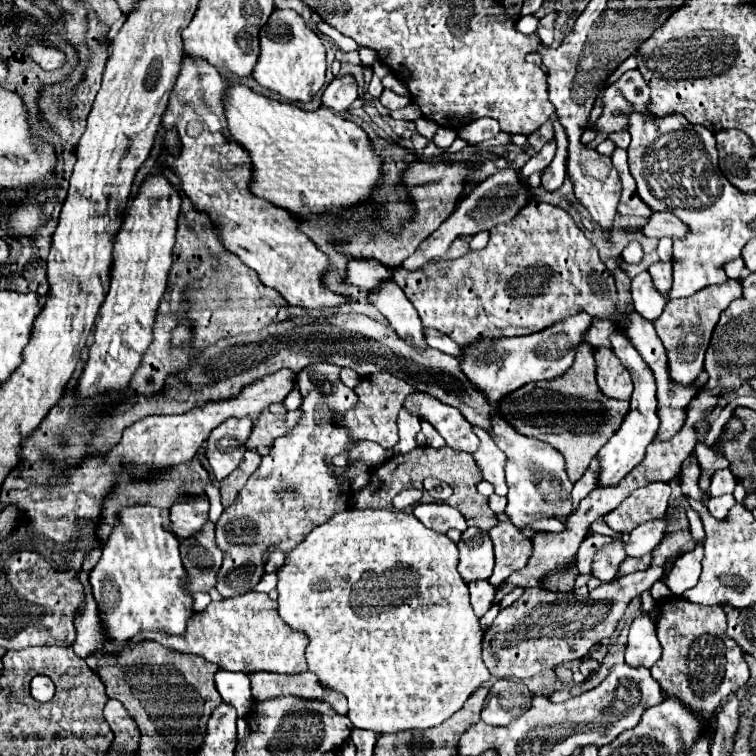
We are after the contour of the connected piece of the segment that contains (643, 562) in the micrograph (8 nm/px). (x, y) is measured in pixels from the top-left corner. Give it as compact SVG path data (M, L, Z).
M652 553L644 555L644 557L626 557L620 565L620 573L628 575L628 573L634 573L634 571L644 571L644 569L648 569L650 561L652 561Z

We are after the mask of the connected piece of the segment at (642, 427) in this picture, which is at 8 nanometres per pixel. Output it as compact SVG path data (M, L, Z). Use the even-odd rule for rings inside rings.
M616 327L610 333L610 345L612 345L614 355L622 361L622 365L628 367L628 371L632 375L632 381L634 381L634 393L632 393L632 399L630 399L630 411L628 411L622 427L598 451L600 461L602 461L602 473L600 473L598 485L612 485L612 483L620 481L626 473L630 473L632 467L636 467L644 459L646 447L654 439L654 435L660 427L660 417L656 415L656 409L658 409L656 379L652 377L652 369L648 369L648 365L644 365L644 359L640 357L638 349L632 345L632 341L628 339L628 335L624 333L622 327Z

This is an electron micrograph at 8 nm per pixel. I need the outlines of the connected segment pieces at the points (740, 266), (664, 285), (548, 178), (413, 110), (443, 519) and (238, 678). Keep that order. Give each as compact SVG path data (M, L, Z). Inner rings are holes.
M742 258L729 260L724 264L724 270L731 279L740 279L744 269L745 263Z
M654 263L648 267L652 279L654 279L654 285L660 293L666 293L670 287L672 287L672 263Z
M558 117L554 119L554 137L557 143L557 151L554 159L542 171L541 185L548 191L559 189L567 175L567 155L568 155L568 139L564 127L560 125Z
M409 103L406 107L402 109L391 111L390 115L393 119L407 121L416 121L420 118L423 118L422 112L420 111L419 107L414 103Z
M418 503L418 505L414 505L412 513L426 527L430 527L434 531L440 531L440 533L446 533L448 529L464 531L468 527L462 513L458 513L456 509L452 509L446 503Z
M218 671L216 673L216 689L224 703L236 707L238 717L246 719L252 709L252 693L250 693L250 679L244 673L230 673Z

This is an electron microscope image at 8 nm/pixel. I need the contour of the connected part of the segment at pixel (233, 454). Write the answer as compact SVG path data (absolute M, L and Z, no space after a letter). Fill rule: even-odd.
M232 417L210 433L206 441L206 457L218 481L226 479L234 469L238 469L246 453L244 441L248 441L248 433L252 433L250 417Z

